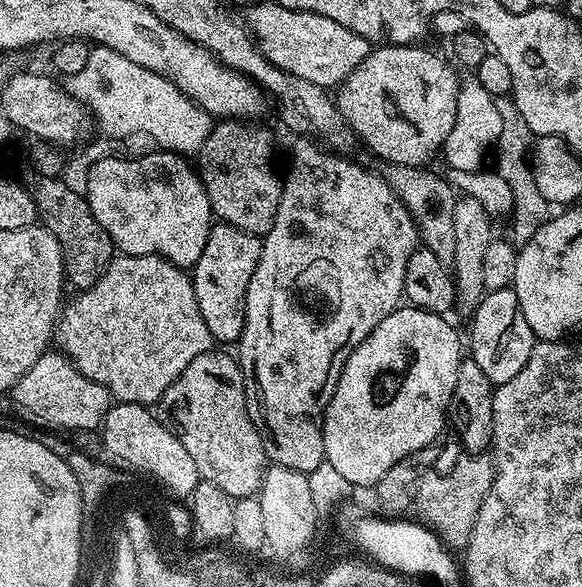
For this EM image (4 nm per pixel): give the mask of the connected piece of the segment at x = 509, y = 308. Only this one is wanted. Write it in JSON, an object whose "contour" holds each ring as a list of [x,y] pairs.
{"contour":[[[513,288],[483,293],[469,322],[469,357],[483,370],[484,376],[488,376],[491,386],[496,388],[512,380],[512,376],[516,376],[516,372],[528,364],[528,356],[532,356],[536,339],[532,328],[528,328],[528,320],[524,320],[524,312],[520,312],[520,300],[516,300]]]}

